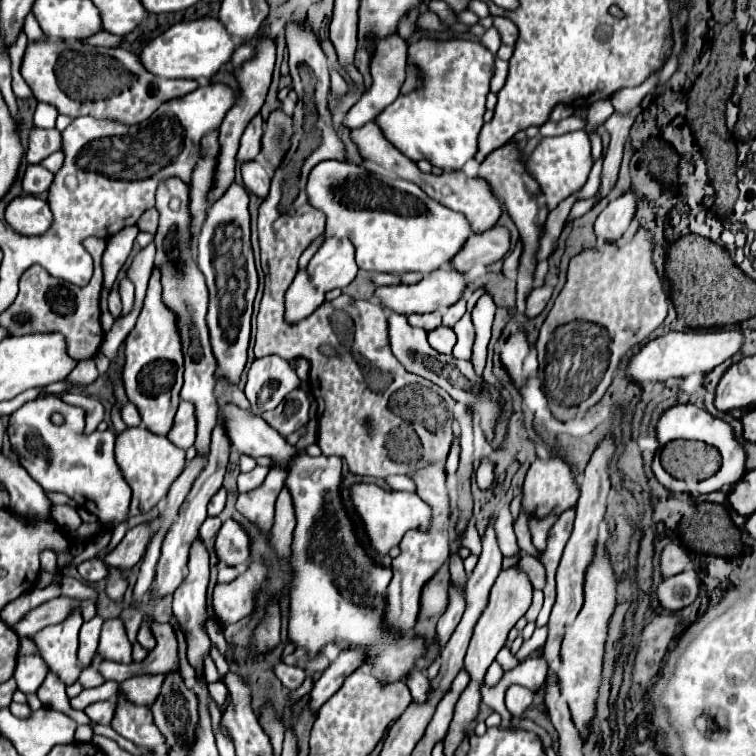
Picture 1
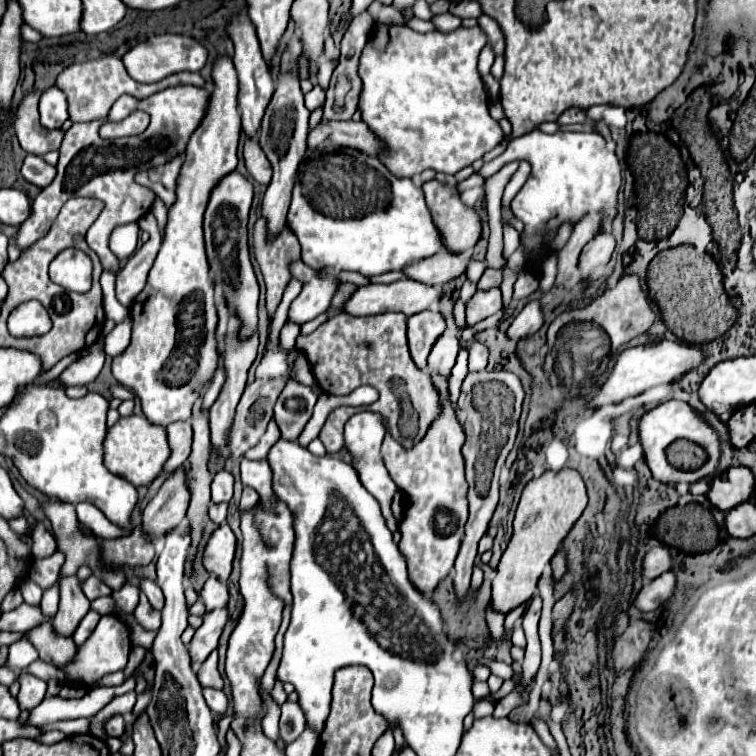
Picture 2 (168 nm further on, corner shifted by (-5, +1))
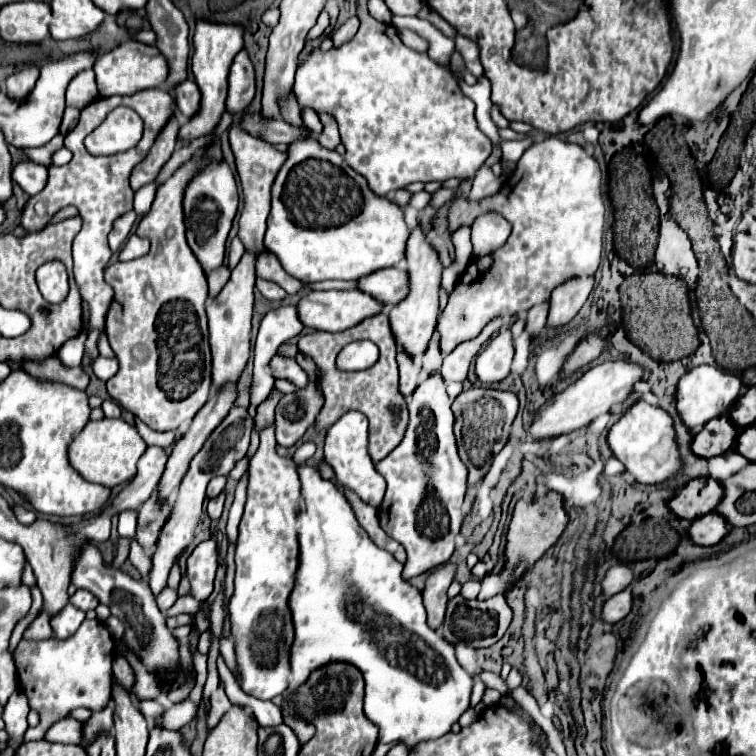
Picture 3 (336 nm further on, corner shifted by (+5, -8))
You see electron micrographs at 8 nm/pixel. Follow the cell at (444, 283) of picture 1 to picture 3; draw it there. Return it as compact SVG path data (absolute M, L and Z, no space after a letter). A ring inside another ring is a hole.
M354 289L354 291L310 291L306 297L302 297L296 305L296 311L300 315L300 323L310 329L322 329L322 331L344 331L352 325L358 325L366 317L372 317L382 311L382 303L378 303L374 297Z

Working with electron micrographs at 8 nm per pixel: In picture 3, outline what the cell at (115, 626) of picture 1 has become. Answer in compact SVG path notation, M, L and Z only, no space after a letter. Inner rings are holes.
M98 619L84 621L80 625L80 629L72 637L68 637L66 641L60 641L56 637L44 639L44 641L20 639L18 647L12 653L16 673L18 673L18 689L28 697L30 709L38 711L38 715L40 715L40 725L36 725L34 729L28 729L26 735L24 735L24 741L44 739L44 733L48 731L48 727L52 723L64 719L66 715L70 715L70 711L74 711L78 707L86 707L86 709L92 709L92 711L102 711L110 703L114 653L116 653L116 643L114 643L112 635L108 633L108 629L104 627L104 623L98 621Z

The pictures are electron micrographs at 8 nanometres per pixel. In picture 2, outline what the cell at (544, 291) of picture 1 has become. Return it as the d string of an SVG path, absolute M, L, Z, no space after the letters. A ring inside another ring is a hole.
M530 300L522 312L514 318L514 322L508 328L508 338L512 340L520 340L524 336L530 336L534 332L540 330L540 326L544 324L544 312L542 312L542 304L540 300Z

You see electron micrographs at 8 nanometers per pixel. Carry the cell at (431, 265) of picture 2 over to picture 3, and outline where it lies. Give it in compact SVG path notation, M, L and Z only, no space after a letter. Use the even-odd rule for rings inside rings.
M402 260L388 269L380 269L356 281L356 289L376 297L384 307L396 305L408 293L408 275L406 275L406 261Z

